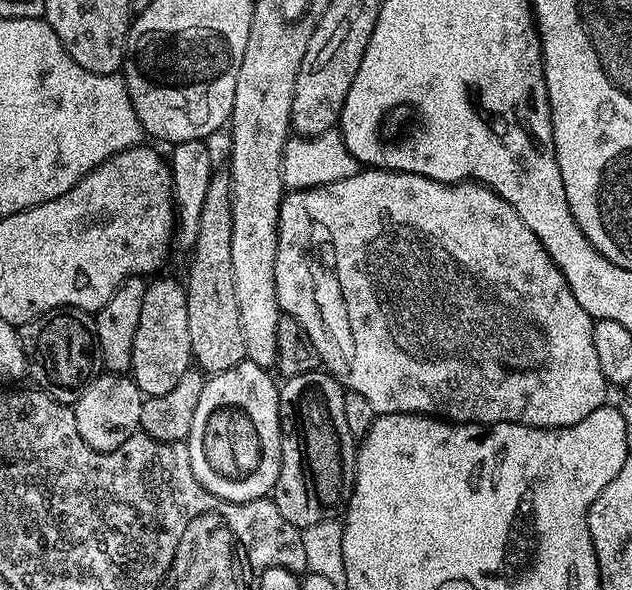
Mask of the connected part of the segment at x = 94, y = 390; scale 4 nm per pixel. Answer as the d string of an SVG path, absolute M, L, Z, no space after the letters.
M102 371L86 384L84 395L74 402L72 408L76 415L76 431L80 431L80 439L101 453L120 447L135 433L139 432L140 407L144 394L136 387L133 377L121 373Z

